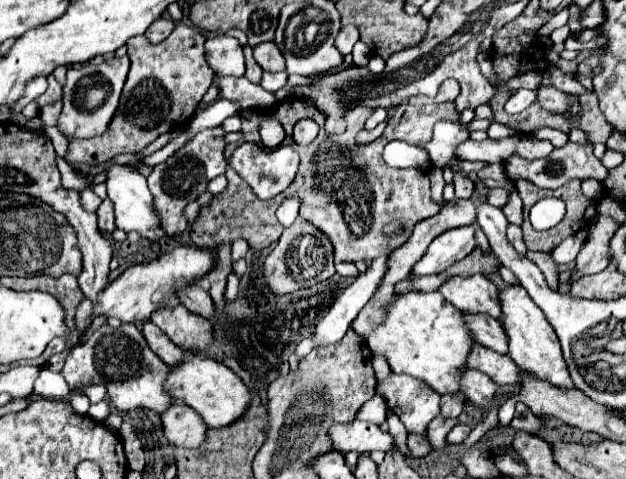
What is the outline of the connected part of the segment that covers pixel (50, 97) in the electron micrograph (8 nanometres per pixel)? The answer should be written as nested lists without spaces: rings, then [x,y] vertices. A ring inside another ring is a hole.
[[[49,76],[49,88],[47,88],[47,92],[45,92],[43,96],[37,98],[37,104],[39,104],[39,106],[45,106],[45,104],[57,102],[57,100],[61,100],[61,92],[63,92],[61,84],[59,84],[53,76]]]

